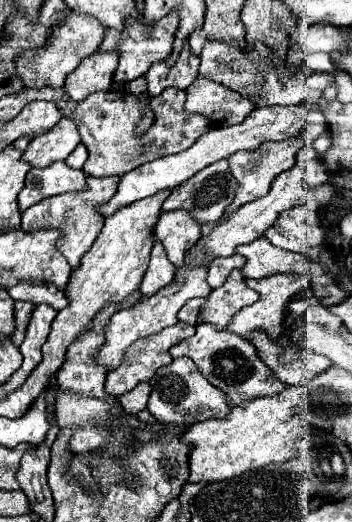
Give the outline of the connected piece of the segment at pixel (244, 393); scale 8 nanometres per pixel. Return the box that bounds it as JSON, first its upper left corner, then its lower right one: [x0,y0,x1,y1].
[171,324,285,406]

